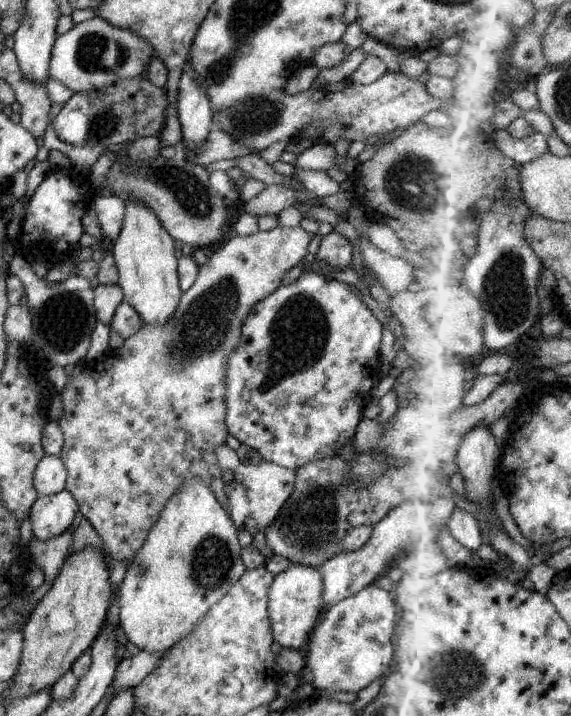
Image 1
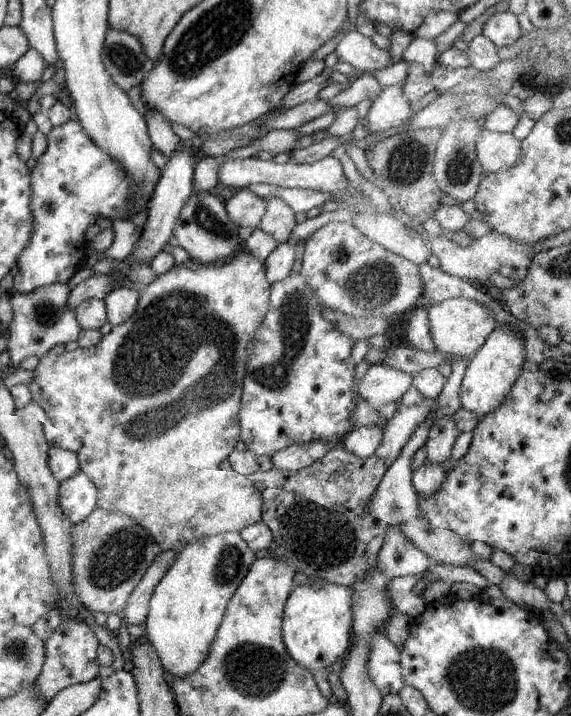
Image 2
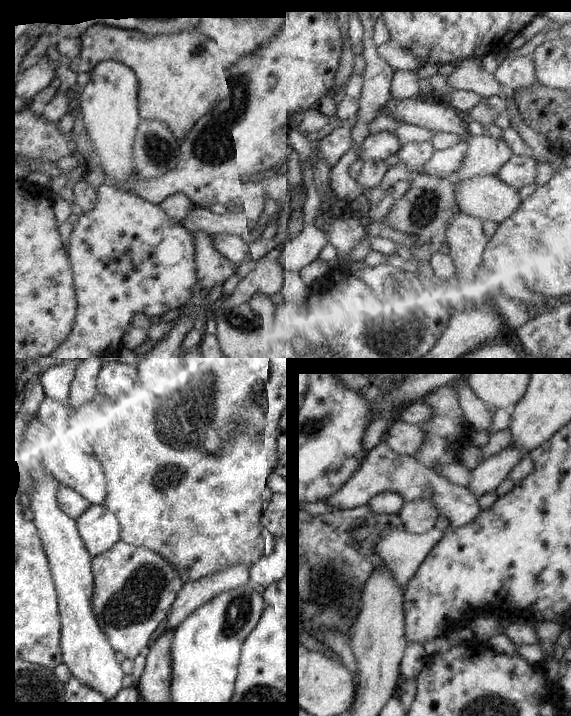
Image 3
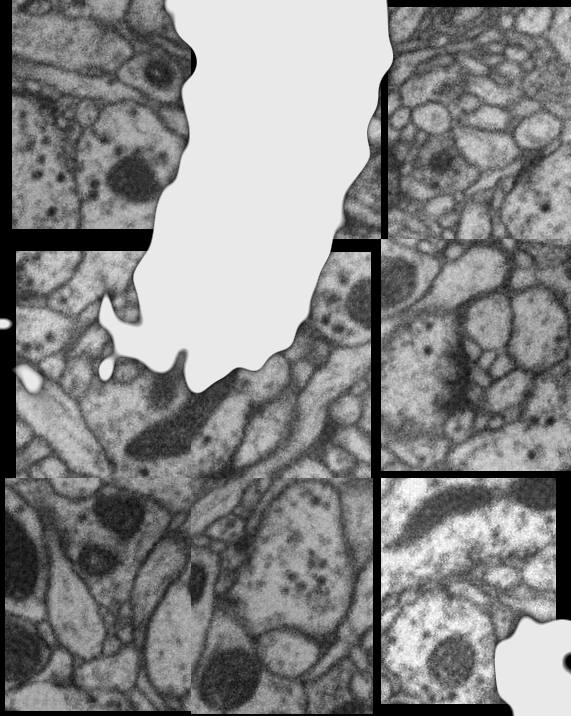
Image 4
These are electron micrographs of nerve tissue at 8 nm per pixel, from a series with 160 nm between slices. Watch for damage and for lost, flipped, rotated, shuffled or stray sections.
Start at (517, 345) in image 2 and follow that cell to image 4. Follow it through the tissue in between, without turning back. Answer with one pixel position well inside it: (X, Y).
(540, 328)

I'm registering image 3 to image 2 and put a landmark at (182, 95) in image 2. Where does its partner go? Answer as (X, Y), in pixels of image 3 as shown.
(210, 179)

